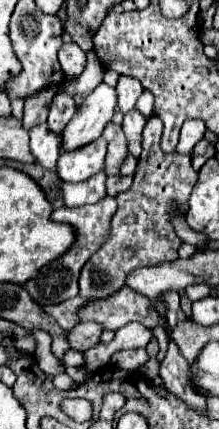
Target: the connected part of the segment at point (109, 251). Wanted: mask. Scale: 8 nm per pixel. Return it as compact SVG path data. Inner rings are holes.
M151 117L143 131L143 153L137 163L137 171L133 175L133 185L129 191L117 195L119 209L111 221L111 235L107 243L93 255L79 277L79 295L85 301L105 299L119 291L125 285L125 277L129 271L147 265L159 265L165 261L177 259L177 249L181 239L175 235L169 223L169 201L175 199L187 211L187 199L191 195L193 185L197 183L197 171L191 167L189 155L163 153L159 147L163 123L157 117Z

